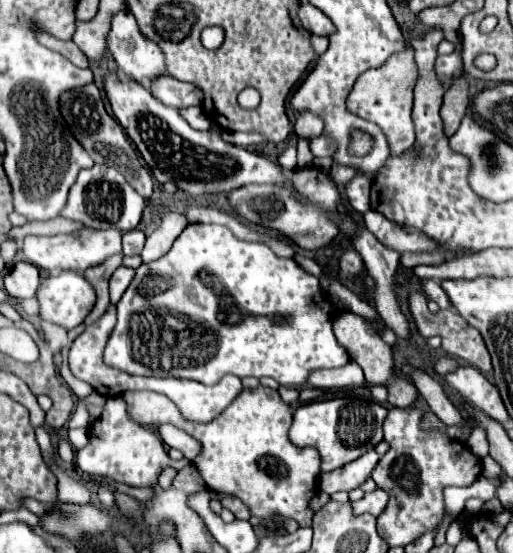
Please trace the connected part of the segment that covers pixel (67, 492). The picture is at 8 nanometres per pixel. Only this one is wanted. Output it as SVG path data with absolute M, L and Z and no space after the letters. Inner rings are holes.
M58 464L52 466L52 472L58 478L58 498L60 498L60 502L86 504L90 500L90 490L80 480L70 478L70 474L66 470L62 470Z

